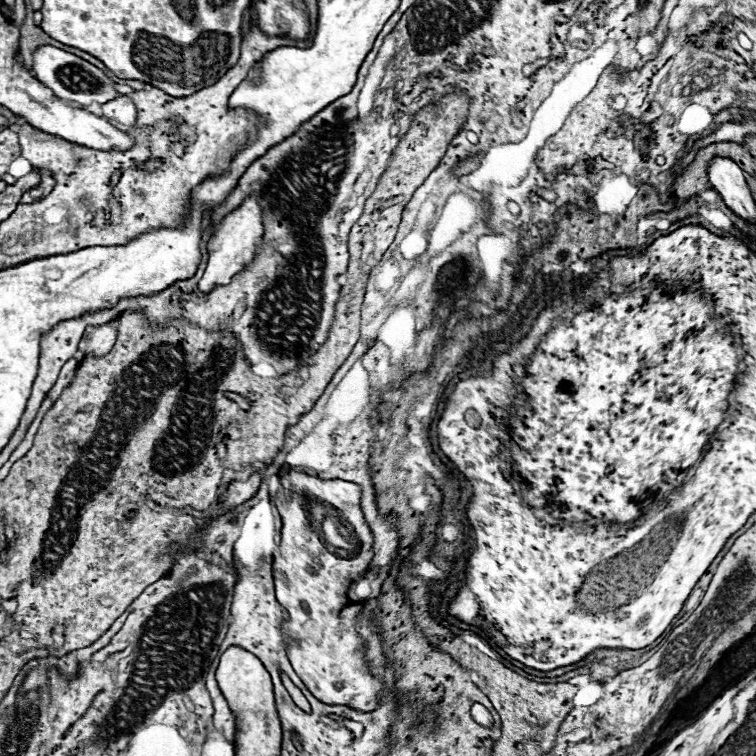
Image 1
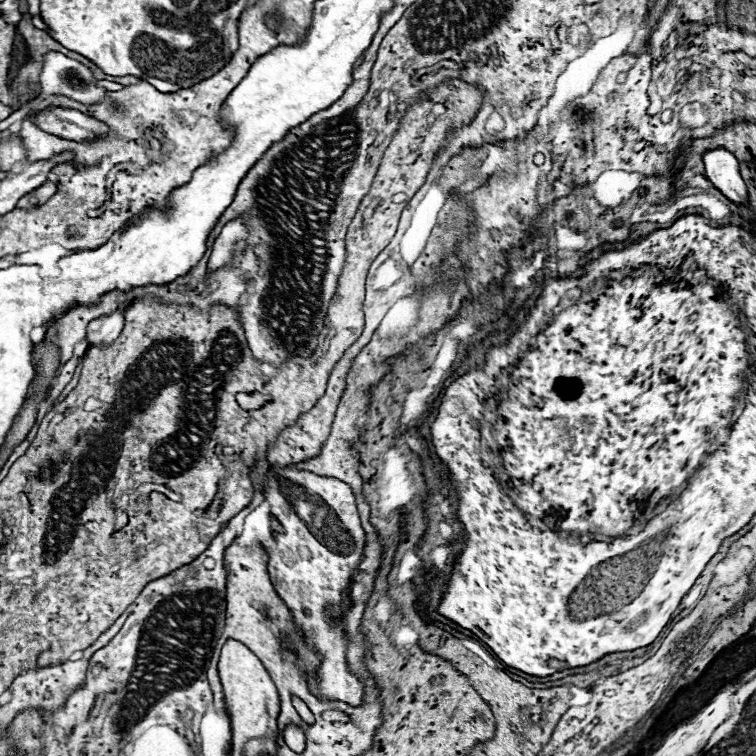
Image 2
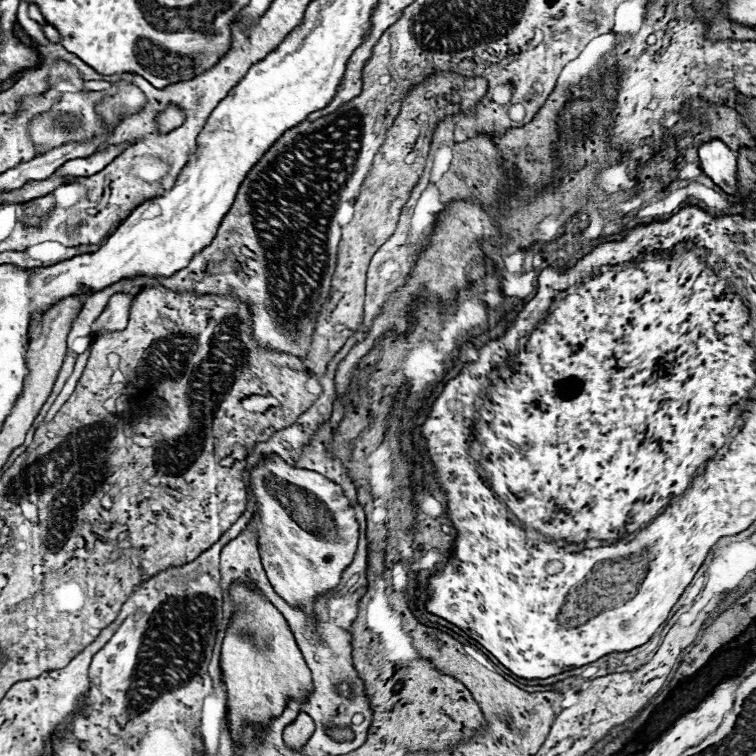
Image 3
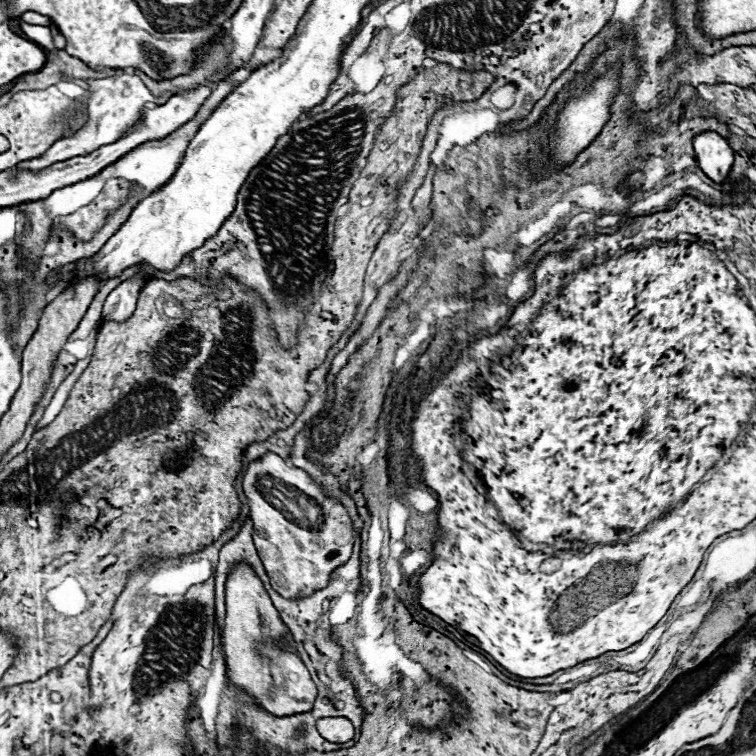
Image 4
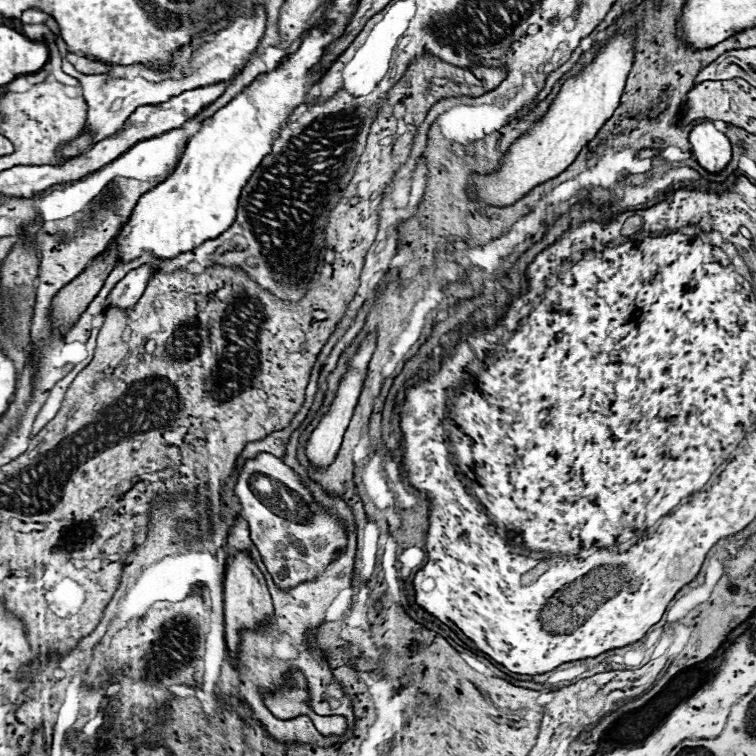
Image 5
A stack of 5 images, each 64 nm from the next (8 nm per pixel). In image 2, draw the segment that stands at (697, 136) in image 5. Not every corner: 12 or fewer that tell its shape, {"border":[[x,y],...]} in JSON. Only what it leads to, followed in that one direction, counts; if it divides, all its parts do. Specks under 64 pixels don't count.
{"border":[[724,148],[702,156],[706,178],[732,202],[746,204],[738,160]]}

